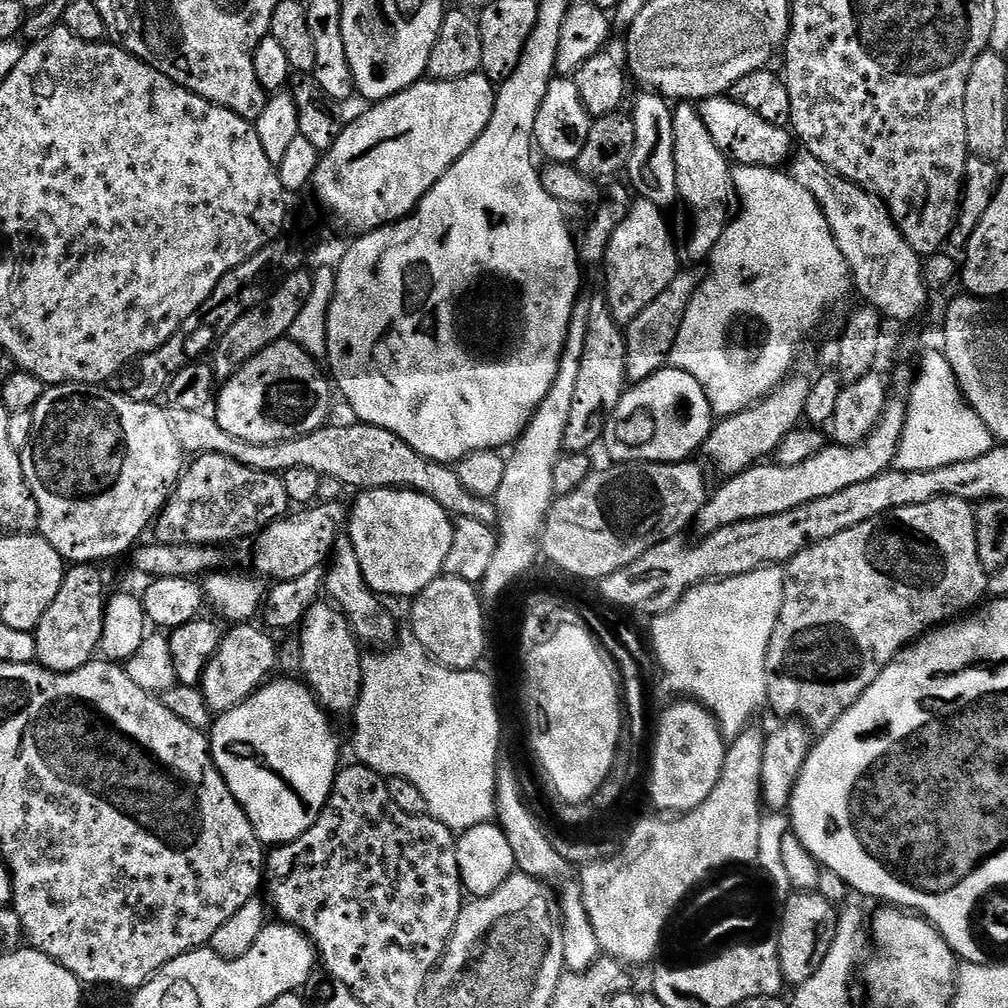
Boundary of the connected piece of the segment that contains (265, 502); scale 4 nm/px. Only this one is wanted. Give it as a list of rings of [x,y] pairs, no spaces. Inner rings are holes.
[[[222,454],[197,455],[185,467],[164,509],[154,521],[157,544],[227,545],[227,540],[255,538],[290,512],[283,479],[275,472],[250,470]]]

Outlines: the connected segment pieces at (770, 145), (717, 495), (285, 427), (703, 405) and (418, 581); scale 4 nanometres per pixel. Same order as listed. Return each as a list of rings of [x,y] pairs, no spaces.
[[[726,94],[701,100],[698,107],[700,116],[710,130],[710,138],[714,138],[714,146],[718,146],[718,150],[722,150],[729,161],[737,165],[757,164],[774,169],[789,163],[794,152],[794,136],[788,128],[779,128],[766,122],[766,118],[754,114],[754,110],[746,110],[746,106],[738,106],[738,102]]]
[[[889,399],[876,429],[853,448],[829,446],[799,466],[761,462],[739,472],[737,476],[727,477],[723,481],[724,485],[709,495],[708,501],[696,516],[694,528],[697,528],[700,536],[709,536],[714,534],[714,530],[722,530],[731,524],[786,514],[786,510],[794,510],[798,506],[806,506],[806,502],[838,494],[850,486],[858,486],[887,472],[896,463],[896,451],[900,445],[902,430],[906,426],[907,413],[907,399]]]
[[[285,338],[266,346],[228,380],[214,400],[218,426],[242,442],[273,444],[302,438],[329,423],[334,384],[317,361],[295,340]]]
[[[666,366],[625,391],[604,427],[602,444],[608,447],[611,459],[622,464],[676,464],[695,457],[703,449],[713,423],[704,387],[690,374]]]
[[[365,488],[360,496],[350,504],[350,515],[346,520],[346,535],[354,542],[354,551],[358,554],[358,563],[365,575],[365,582],[377,596],[408,596],[415,598],[430,582],[441,575],[446,562],[446,554],[450,554],[452,541],[453,517],[434,498],[426,498],[426,494],[413,492],[410,488]]]

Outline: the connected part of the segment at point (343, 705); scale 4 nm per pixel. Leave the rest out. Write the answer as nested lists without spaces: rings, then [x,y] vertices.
[[[317,602],[304,615],[298,635],[303,679],[316,695],[316,701],[329,714],[355,713],[362,690],[362,644],[352,632],[344,613],[332,602]]]

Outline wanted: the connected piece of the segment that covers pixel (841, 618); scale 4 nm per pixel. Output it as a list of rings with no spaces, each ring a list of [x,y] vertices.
[[[940,496],[925,504],[906,506],[887,512],[878,518],[870,518],[858,526],[850,526],[850,530],[842,530],[842,534],[834,534],[834,538],[826,538],[817,544],[810,544],[788,561],[784,574],[785,598],[765,658],[765,672],[768,679],[767,707],[771,710],[773,708],[780,718],[803,720],[816,734],[823,734],[832,729],[834,722],[838,722],[838,718],[842,718],[842,714],[846,714],[846,710],[850,710],[850,706],[854,706],[854,702],[858,702],[858,698],[866,694],[874,678],[882,674],[884,667],[895,660],[903,648],[919,640],[924,633],[971,613],[985,599],[983,596],[988,592],[989,577],[989,573],[984,571],[982,562],[978,558],[976,509],[969,501],[953,496]]]

